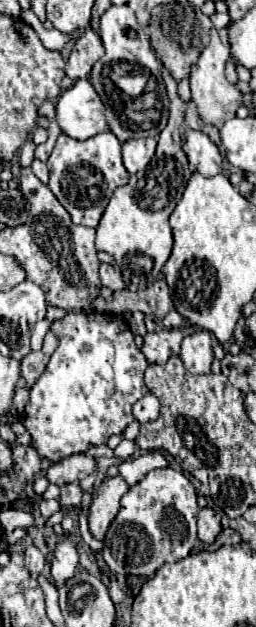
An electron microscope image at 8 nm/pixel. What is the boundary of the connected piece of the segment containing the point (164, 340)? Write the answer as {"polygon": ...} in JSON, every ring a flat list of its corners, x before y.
{"polygon":[[174,328,162,332,148,332,144,336,144,346,140,348,148,364,164,364,172,354,180,352,180,342,184,334,192,334,192,328]]}

